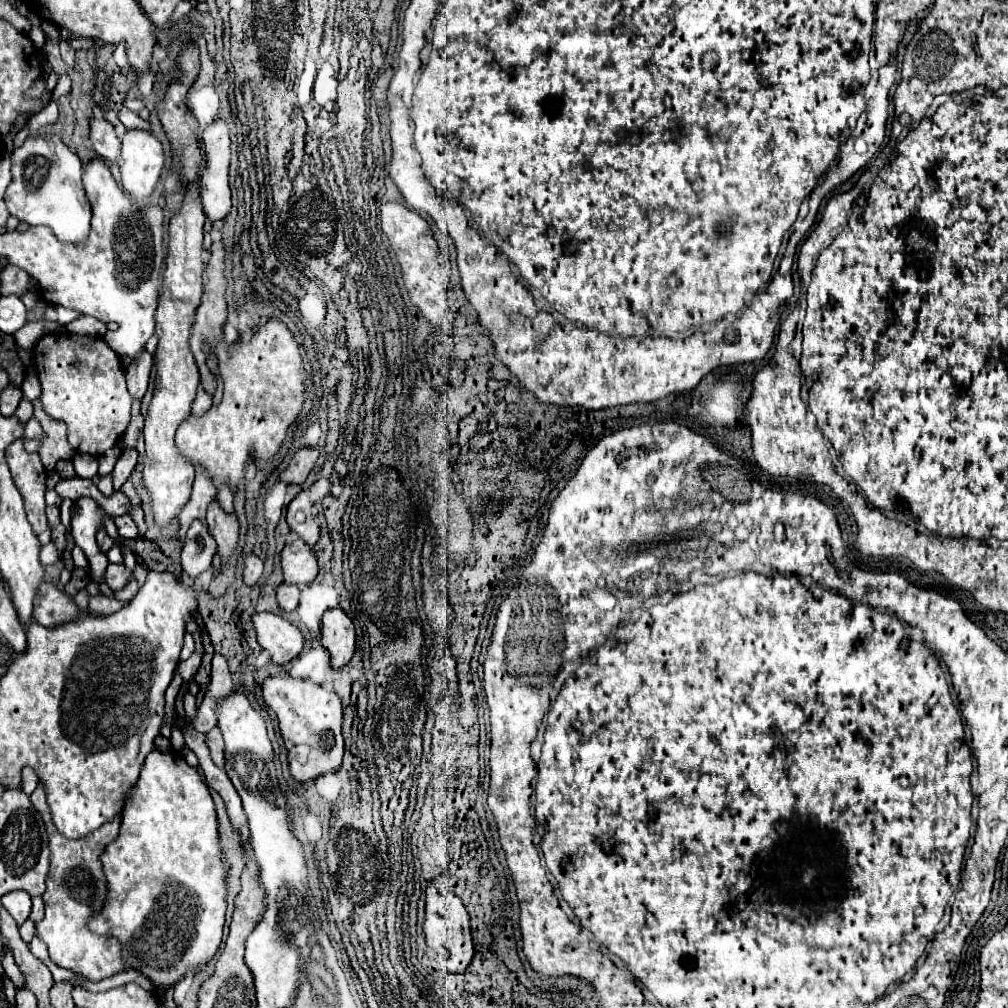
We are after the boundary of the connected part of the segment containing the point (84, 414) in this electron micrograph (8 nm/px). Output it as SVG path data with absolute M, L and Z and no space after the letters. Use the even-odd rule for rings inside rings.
M45 334L35 346L35 354L37 354L35 368L39 382L43 386L39 400L43 404L43 410L51 418L63 420L67 424L67 438L73 450L91 456L101 456L105 450L113 448L121 440L125 428L129 426L131 420L129 410L133 402L125 386L125 372L119 356L105 344L103 338L71 336L71 334Z

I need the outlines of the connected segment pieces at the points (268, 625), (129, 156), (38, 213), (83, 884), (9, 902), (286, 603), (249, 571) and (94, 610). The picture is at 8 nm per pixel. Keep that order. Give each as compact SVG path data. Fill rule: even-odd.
M273 612L253 614L253 626L257 632L257 642L271 652L275 664L287 664L297 658L303 650L301 630Z
M127 130L121 138L121 184L123 190L137 202L145 204L153 194L165 154L161 142L143 130Z
M29 136L11 154L13 180L7 186L5 203L10 215L29 226L49 226L59 242L85 244L89 236L91 206L83 188L83 164L59 136ZM25 208L25 214L23 214Z
M39 784L35 788L35 792L31 794L31 802L41 812L51 842L51 870L47 878L47 890L43 894L45 918L37 922L37 936L47 944L49 956L55 964L71 968L91 982L99 982L103 978L113 976L115 972L123 972L127 966L121 954L121 942L113 936L99 936L89 930L89 920L103 908L107 898L107 880L99 856L103 854L107 844L117 838L121 818L113 818L95 832L87 834L87 838L71 840L65 838L53 824L45 784Z
M15 890L11 894L5 894L1 898L1 904L7 908L7 912L15 918L17 924L23 924L31 912L31 896L23 890Z
M283 582L283 584L277 588L277 602L279 602L279 606L281 606L283 610L287 610L287 612L291 612L291 610L295 610L295 608L299 606L299 596L301 596L301 590L299 590L299 586L295 586L295 584Z
M249 554L245 558L245 570L243 570L243 578L245 578L245 584L247 586L255 586L259 582L263 574L263 560L257 558L255 554Z
M103 594L99 596L93 596L89 600L89 614L93 616L105 616L105 614L113 614L117 610L121 610L123 604L119 600L113 600L113 598L107 598Z

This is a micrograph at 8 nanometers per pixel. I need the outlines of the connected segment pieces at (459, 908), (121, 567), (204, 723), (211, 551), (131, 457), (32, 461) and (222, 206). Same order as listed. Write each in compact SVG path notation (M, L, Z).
M429 884L423 930L425 930L425 938L427 938L429 946L443 948L443 952L447 956L447 968L449 968L449 972L463 974L467 970L467 966L471 964L471 958L473 958L473 942L471 942L469 914L465 910L461 898L457 898L453 892L441 894L433 884Z
M109 564L107 566L105 582L111 590L121 590L131 578L133 578L133 570L129 570L125 564Z
M205 696L201 700L201 706L197 708L197 716L193 718L193 728L207 734L211 728L217 726L217 714L215 714L215 700L211 696Z
M193 520L181 550L183 572L187 572L191 578L199 576L211 566L213 556L215 556L215 540L209 536L207 525L200 520Z
M125 448L125 450L123 450L123 454L121 454L121 458L117 460L115 470L113 470L113 474L111 474L111 476L113 476L113 488L115 488L115 490L119 490L119 488L127 482L127 478L131 476L131 472L133 472L137 460L139 460L137 448Z
M15 440L7 446L5 458L13 476L13 482L17 490L23 496L25 512L29 518L29 524L37 534L41 534L47 528L47 516L45 516L45 478L47 472L41 464L39 454L29 454L23 446L23 440Z
M213 120L203 132L203 146L207 166L203 170L203 208L205 216L215 222L231 210L231 188L229 188L229 160L231 160L231 138L225 120Z

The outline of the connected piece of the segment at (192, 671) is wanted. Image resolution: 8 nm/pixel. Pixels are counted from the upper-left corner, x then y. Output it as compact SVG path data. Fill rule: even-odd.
M195 652L195 654L191 654L185 662L179 662L179 668L177 668L177 670L181 672L183 680L185 680L185 682L189 682L189 680L197 674L199 666L201 666L201 656Z

